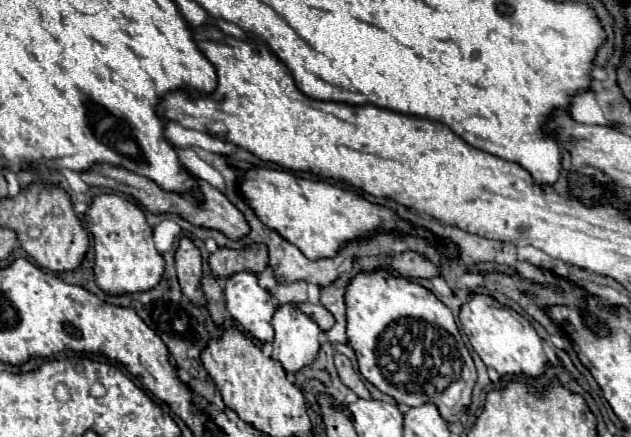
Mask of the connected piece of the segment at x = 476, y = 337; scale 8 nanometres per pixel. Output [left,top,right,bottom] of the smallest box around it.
[459,295,547,377]

